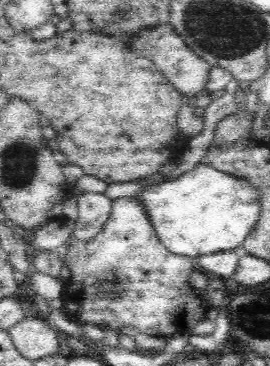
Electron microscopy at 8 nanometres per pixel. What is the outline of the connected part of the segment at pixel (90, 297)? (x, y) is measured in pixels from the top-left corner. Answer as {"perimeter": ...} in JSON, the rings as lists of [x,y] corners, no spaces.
{"perimeter":[[[140,193],[113,198],[110,216],[103,230],[89,245],[73,240],[68,245],[67,257],[65,265],[71,275],[62,290],[61,299],[71,322],[93,323],[100,328],[108,325],[117,330],[121,329],[121,325],[130,325],[137,331],[167,339],[177,333],[190,332],[193,325],[205,315],[205,303],[187,284],[187,277],[196,270],[195,261],[184,255],[175,255],[161,244],[140,201]]]}

